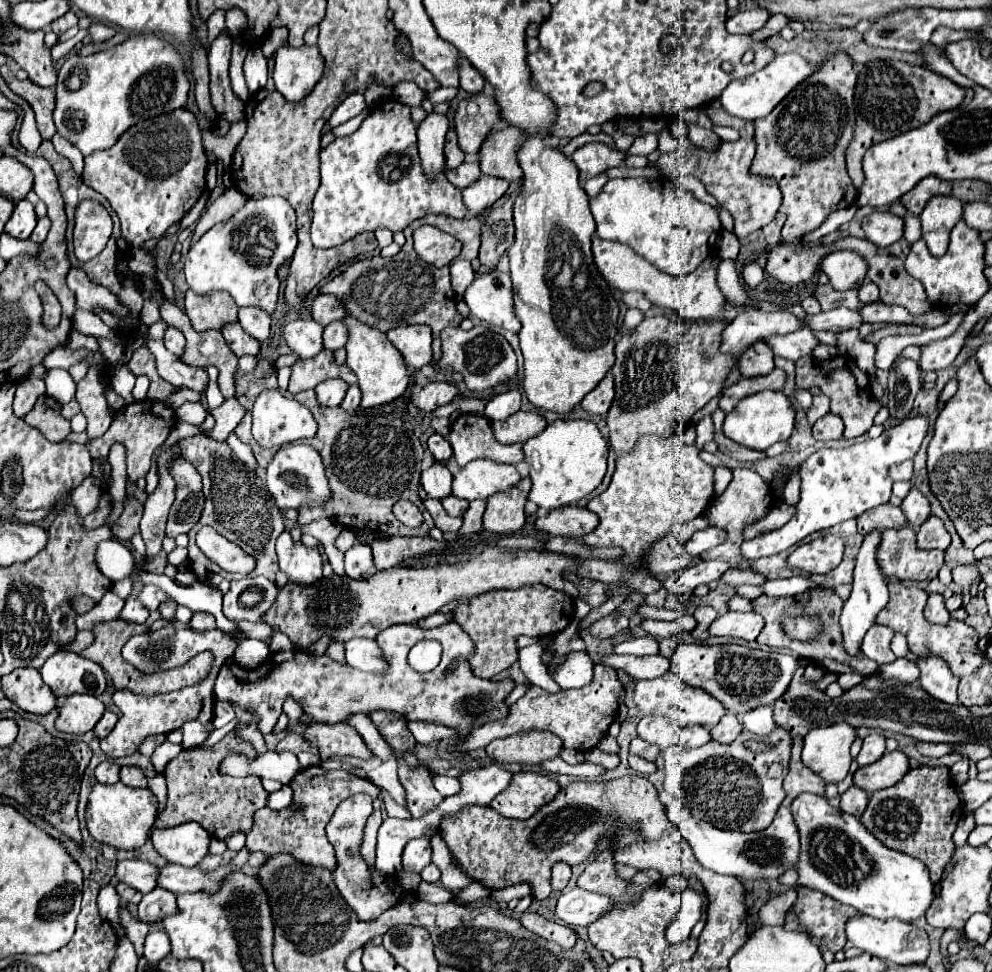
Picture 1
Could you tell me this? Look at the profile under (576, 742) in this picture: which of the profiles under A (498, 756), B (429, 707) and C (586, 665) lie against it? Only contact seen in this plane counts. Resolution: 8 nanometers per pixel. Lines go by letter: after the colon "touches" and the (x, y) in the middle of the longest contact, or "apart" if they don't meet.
A: touches (528, 731)
B: touches (486, 723)
C: touches (583, 686)

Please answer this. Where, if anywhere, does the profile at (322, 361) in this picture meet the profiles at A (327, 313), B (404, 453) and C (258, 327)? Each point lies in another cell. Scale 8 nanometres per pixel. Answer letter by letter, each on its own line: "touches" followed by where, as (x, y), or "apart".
A: apart
B: touches (305, 390)
C: apart

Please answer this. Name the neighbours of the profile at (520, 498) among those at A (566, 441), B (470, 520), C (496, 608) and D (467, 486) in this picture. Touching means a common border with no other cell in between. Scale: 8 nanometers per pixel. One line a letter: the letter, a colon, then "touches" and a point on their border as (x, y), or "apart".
A: touches (530, 487)
B: touches (482, 515)
C: apart
D: touches (504, 491)

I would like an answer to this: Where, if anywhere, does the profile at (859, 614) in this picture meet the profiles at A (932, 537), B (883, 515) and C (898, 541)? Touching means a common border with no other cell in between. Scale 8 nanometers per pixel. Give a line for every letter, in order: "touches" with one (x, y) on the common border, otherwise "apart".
A: apart
B: touches (871, 531)
C: touches (876, 557)

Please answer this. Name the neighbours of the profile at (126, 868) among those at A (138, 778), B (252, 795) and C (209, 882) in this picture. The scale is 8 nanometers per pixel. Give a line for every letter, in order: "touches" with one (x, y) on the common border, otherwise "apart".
A: apart
B: apart
C: touches (156, 877)

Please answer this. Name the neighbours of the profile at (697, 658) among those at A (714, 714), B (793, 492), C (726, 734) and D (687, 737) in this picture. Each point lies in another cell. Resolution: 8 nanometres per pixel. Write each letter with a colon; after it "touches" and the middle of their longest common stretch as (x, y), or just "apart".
A: touches (701, 689)
B: apart
C: touches (734, 715)
D: apart

